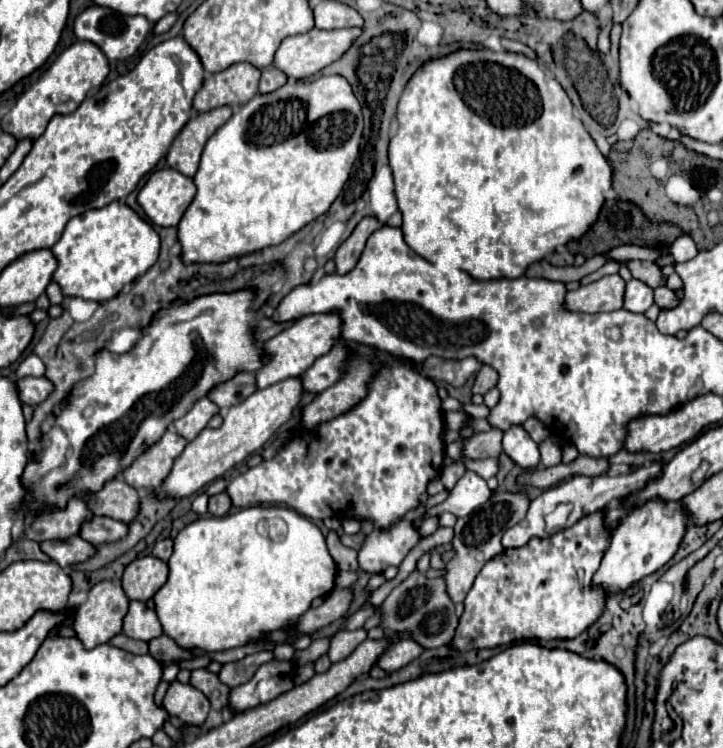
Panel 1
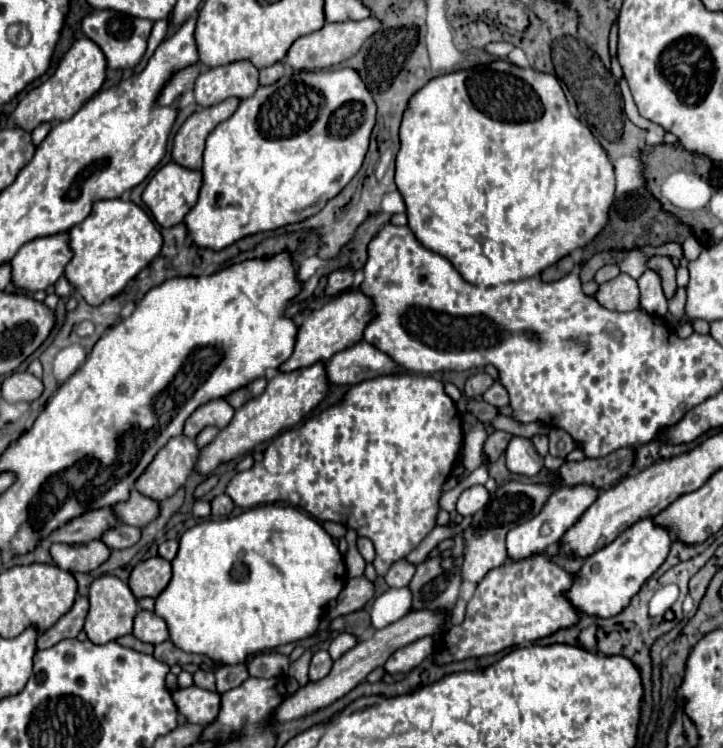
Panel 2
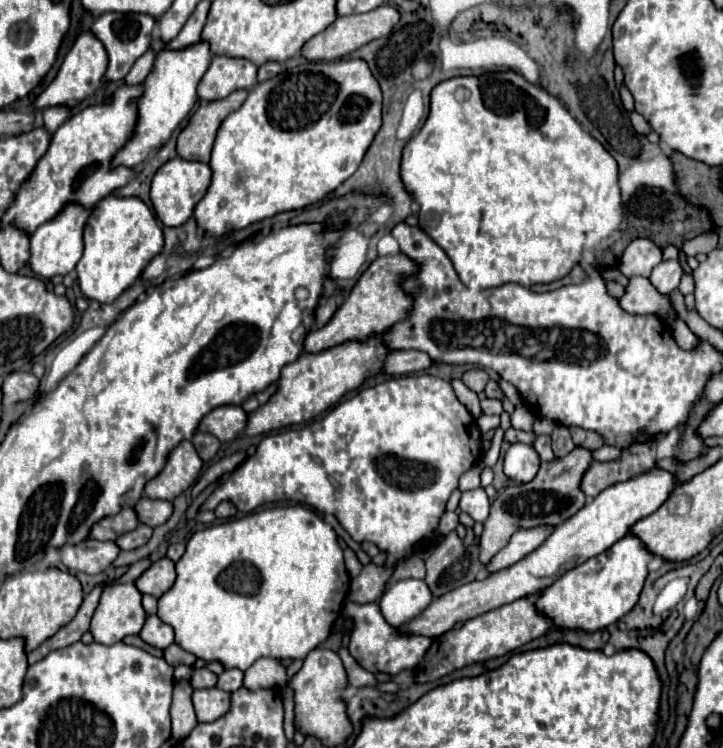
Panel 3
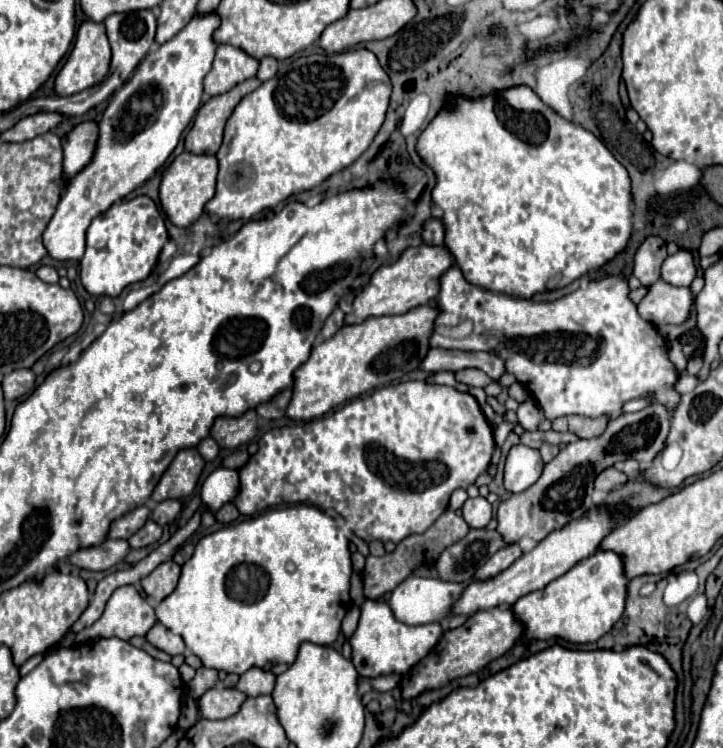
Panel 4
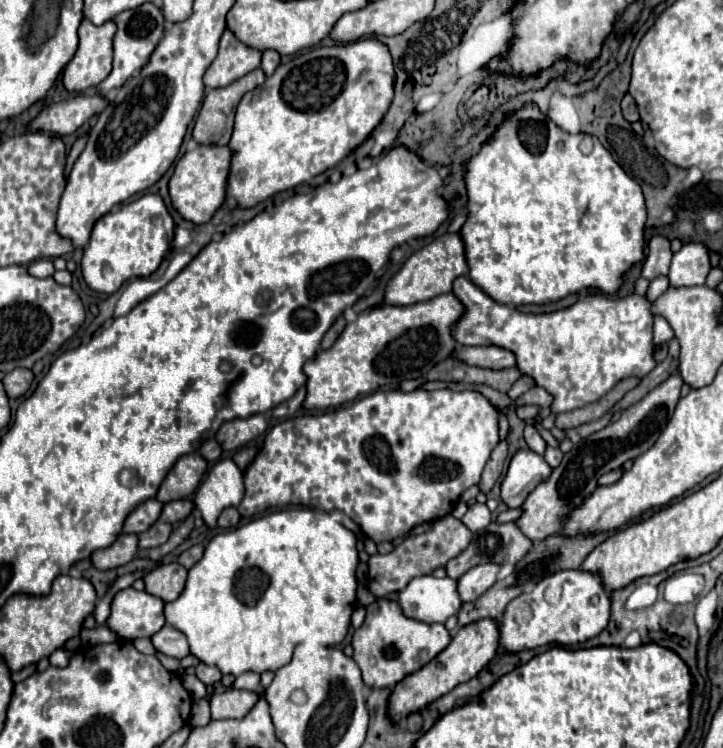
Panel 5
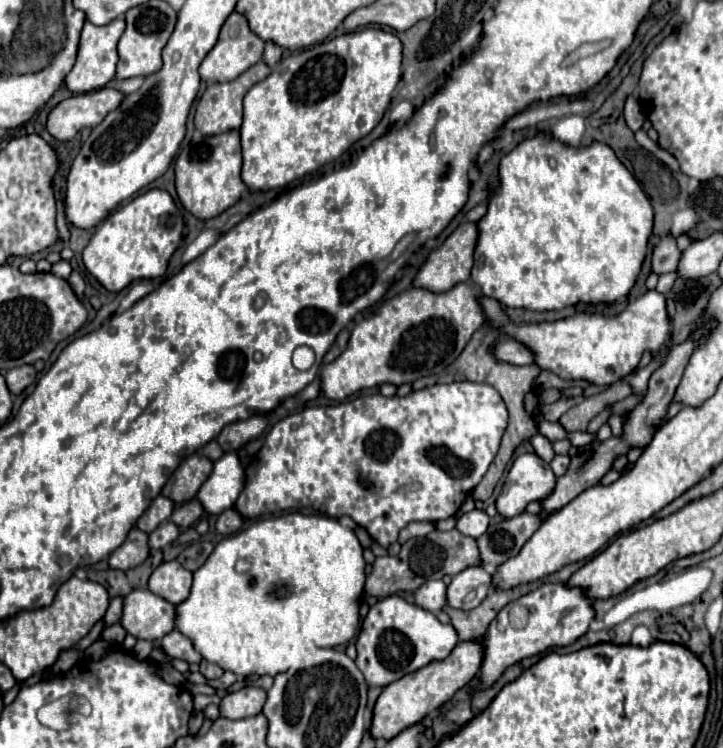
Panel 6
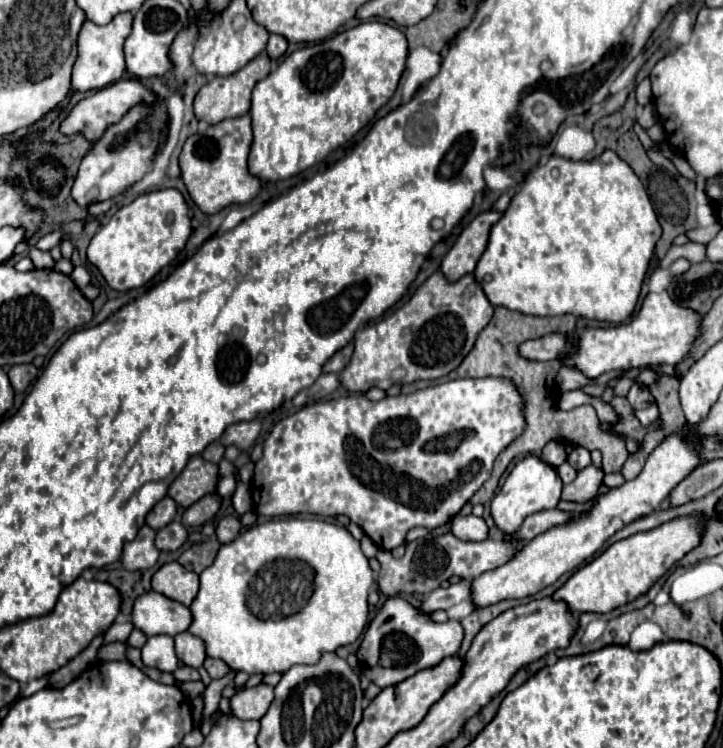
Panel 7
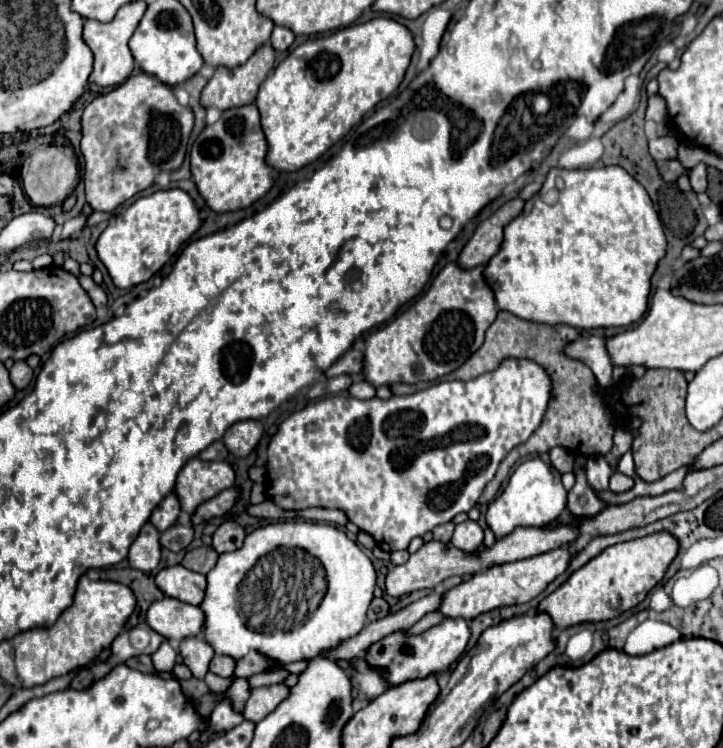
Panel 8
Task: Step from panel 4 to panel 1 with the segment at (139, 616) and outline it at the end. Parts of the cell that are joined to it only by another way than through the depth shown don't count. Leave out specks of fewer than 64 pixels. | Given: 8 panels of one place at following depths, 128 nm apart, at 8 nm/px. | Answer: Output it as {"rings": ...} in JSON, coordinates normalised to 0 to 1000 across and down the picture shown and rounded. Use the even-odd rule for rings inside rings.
{"rings":[[[141,775],[122,791],[122,802],[108,813],[102,842],[119,866],[133,866],[152,858],[169,845],[169,829],[177,818],[180,802],[166,781]]]}

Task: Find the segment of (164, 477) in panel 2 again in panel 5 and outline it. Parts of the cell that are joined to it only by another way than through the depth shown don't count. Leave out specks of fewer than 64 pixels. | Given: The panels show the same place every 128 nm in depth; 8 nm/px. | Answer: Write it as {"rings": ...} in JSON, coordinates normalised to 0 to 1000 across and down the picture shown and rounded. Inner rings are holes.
{"rings":[[[274,604],[252,610],[241,620],[241,626],[232,631],[232,636],[227,639],[216,666],[227,674],[238,671],[238,668],[263,666],[271,658],[277,642],[282,639],[285,626],[288,626],[288,620]]]}

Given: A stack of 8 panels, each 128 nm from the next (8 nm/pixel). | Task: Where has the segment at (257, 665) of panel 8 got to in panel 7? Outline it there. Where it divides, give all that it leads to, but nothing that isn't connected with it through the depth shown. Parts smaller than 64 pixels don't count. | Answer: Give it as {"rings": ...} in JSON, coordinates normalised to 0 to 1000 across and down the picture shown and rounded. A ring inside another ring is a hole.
{"rings":[[[318,896],[318,898],[303,909],[295,909],[295,916],[292,920],[288,921],[288,918],[282,924],[282,947],[281,947],[281,959],[279,964],[288,961],[302,947],[303,936],[302,933],[306,932],[304,924],[307,924],[308,920],[311,920],[315,916],[315,910],[321,912],[325,904],[325,898],[322,896]]]}

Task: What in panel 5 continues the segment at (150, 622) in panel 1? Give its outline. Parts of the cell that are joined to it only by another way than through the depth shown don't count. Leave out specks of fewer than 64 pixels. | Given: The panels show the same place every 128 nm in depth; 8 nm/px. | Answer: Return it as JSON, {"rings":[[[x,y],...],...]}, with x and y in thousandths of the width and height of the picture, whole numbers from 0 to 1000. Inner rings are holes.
{"rings":[[[230,834],[221,845],[216,845],[210,850],[210,861],[216,869],[221,869],[224,874],[230,877],[238,877],[238,880],[257,880],[263,877],[263,866],[260,866],[260,858],[257,858],[257,850],[238,840],[235,834]]]}

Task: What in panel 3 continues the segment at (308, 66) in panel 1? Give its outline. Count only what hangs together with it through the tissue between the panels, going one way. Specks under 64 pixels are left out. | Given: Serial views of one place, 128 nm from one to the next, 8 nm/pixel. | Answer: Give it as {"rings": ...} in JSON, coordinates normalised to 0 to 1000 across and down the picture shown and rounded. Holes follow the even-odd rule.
{"rings":[[[528,5],[512,16],[503,19],[484,19],[484,21],[467,21],[465,29],[459,29],[451,40],[445,40],[443,45],[437,45],[434,51],[429,51],[420,64],[418,72],[426,80],[467,80],[484,70],[490,70],[492,64],[520,53],[520,51],[531,51],[542,43],[542,37],[550,32],[553,27],[553,16],[548,11],[542,11],[539,5]]]}

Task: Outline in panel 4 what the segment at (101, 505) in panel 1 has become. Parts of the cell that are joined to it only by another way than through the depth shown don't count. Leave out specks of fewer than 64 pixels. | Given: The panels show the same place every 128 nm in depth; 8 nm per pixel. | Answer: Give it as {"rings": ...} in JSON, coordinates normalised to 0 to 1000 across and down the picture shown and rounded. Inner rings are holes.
{"rings":[[[227,668],[210,679],[210,695],[230,703],[246,693],[249,682],[252,682],[249,668]]]}

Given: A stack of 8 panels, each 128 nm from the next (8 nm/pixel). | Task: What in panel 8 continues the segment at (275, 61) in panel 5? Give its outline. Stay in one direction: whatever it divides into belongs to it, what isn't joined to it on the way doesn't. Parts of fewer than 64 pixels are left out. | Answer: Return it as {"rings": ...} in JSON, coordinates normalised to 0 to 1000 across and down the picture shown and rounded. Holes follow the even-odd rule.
{"rings":[[[382,35],[379,43],[376,43],[376,61],[379,67],[396,67],[404,61],[407,56],[407,43],[401,37],[393,37],[393,35]]]}

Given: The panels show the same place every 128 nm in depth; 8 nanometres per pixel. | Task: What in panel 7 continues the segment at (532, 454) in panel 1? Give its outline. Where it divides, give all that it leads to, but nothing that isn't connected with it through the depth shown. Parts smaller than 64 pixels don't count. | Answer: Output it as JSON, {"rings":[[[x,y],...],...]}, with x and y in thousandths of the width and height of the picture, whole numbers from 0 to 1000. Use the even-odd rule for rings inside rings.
{"rings":[[[730,610],[730,612],[722,612],[711,626],[708,631],[703,634],[697,650],[692,652],[689,663],[683,663],[680,668],[680,676],[678,676],[678,687],[686,698],[686,703],[697,711],[697,714],[708,714],[714,711],[722,698],[733,690],[733,687],[741,687],[741,684],[750,684],[750,682],[763,682],[772,676],[775,671],[775,663],[777,663],[777,642],[769,631],[766,623],[750,618],[744,610]]]}

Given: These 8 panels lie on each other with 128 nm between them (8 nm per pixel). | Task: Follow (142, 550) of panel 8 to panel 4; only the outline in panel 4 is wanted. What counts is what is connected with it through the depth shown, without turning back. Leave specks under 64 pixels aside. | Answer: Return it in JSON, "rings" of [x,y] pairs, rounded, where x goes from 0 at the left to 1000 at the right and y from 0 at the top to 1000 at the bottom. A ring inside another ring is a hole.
{"rings":[[[147,722],[141,730],[113,733],[97,743],[97,751],[116,762],[149,762],[169,751],[180,738],[177,722]]]}

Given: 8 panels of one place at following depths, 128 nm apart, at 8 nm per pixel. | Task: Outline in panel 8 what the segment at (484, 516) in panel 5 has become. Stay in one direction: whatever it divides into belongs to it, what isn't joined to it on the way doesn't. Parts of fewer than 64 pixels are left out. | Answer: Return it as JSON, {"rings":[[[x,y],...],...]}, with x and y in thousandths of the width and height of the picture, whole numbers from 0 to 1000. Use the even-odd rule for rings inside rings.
{"rings":[[[645,695],[645,698],[631,703],[628,717],[625,717],[625,727],[633,735],[642,735],[642,738],[653,741],[653,738],[667,733],[667,719],[669,719],[669,714],[667,714],[667,706],[661,703],[661,698]]]}

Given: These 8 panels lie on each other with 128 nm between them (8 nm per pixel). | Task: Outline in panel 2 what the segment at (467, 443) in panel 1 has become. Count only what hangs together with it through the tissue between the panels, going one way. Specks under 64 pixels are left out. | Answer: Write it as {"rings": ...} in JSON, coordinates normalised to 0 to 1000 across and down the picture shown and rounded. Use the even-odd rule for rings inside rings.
{"rings":[[[683,575],[683,578],[672,586],[672,591],[669,591],[669,604],[675,607],[678,618],[683,618],[683,615],[700,602],[700,596],[703,596],[705,588],[708,588],[708,580],[692,578],[692,575]]]}

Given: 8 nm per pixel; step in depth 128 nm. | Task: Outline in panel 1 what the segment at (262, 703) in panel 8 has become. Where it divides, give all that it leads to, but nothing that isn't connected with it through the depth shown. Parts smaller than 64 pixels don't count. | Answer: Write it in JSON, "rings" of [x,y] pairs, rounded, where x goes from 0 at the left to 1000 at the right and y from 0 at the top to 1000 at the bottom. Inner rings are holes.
{"rings":[[[241,909],[227,930],[224,944],[232,949],[235,957],[249,960],[257,968],[282,968],[293,944],[290,936],[268,917],[263,914],[249,914]]]}

